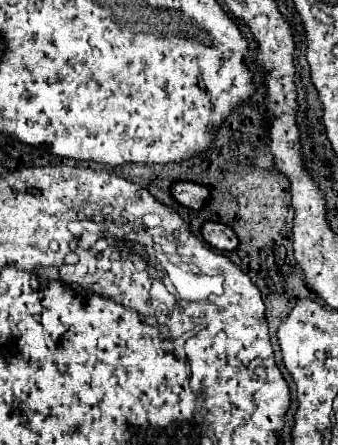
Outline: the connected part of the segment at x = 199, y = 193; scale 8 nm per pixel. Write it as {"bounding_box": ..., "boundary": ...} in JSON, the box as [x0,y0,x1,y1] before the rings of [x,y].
{"bounding_box":[172,182,210,210],"boundary":[[[178,182],[172,186],[172,196],[186,208],[192,210],[200,210],[208,200],[210,200],[210,192],[208,188],[194,184],[194,182]]]}

